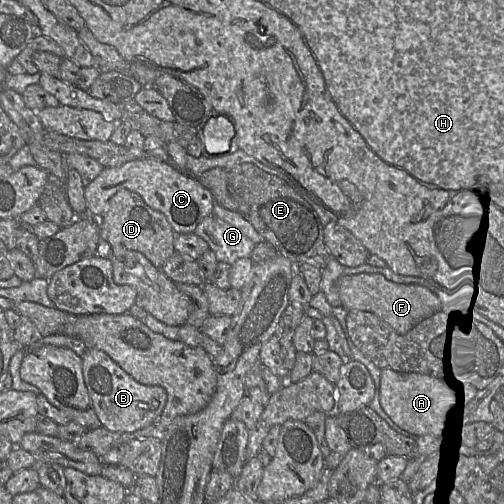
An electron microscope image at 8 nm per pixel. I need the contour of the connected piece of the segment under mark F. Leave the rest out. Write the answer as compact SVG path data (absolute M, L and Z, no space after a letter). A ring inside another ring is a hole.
M378 273L344 275L337 281L337 292L347 311L372 312L398 334L405 334L424 318L440 311L440 301L435 295L435 289L417 284L395 283Z

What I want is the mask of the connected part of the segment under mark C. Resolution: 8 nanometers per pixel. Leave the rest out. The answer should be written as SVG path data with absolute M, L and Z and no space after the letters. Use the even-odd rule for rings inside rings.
M137 157L120 166L103 168L85 187L87 215L99 219L105 212L109 199L121 189L137 193L149 207L163 213L175 234L193 233L205 217L213 214L213 195L196 177L175 167L172 160Z

